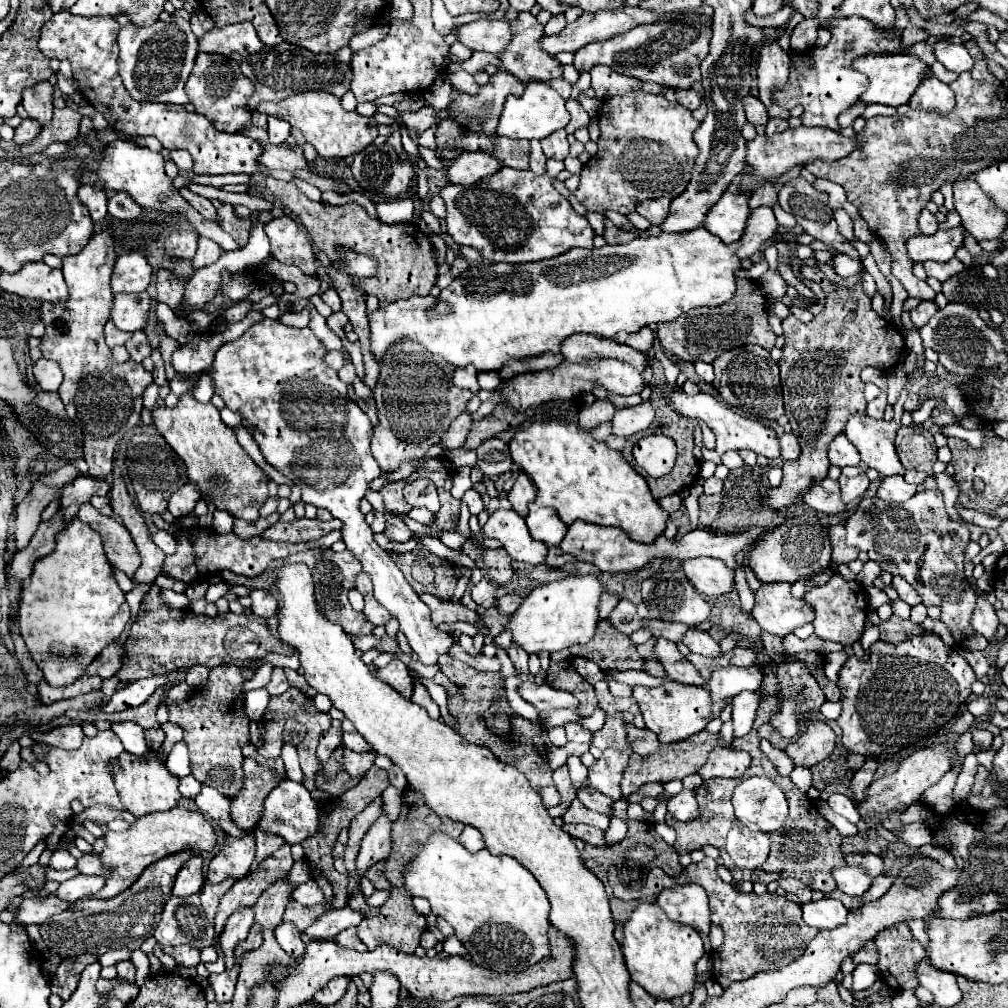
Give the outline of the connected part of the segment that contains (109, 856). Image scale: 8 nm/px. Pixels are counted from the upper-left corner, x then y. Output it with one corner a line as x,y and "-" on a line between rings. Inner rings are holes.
184,807
142,815
136,819
136,823
132,823
130,829
122,833
108,831
102,839
106,845
100,853
100,863
104,871
108,871
108,877
104,877
106,885
96,895
92,895
98,899
110,899
128,889
140,877
146,865
158,861
160,857
166,857
166,853
178,853
186,847
192,851
212,851
216,843
216,835
208,819
200,811
190,811

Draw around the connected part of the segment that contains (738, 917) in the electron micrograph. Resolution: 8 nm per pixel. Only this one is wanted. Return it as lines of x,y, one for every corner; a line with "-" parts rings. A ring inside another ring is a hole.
706,857
704,861
686,867
682,881
702,885
708,891
712,923
718,923
724,931
724,943
712,951
712,975
722,989
734,981
750,979
760,971
782,967
786,961
800,957
802,949
806,949
808,941
818,933
804,923
800,905
780,895
766,893
758,897
754,893
740,893
734,885
726,885
718,877
716,867
718,863

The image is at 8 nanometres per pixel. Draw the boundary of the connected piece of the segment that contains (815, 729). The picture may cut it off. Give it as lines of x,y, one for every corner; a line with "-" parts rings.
812,721
808,729
786,749
795,766
811,767
826,759
835,748
836,735
824,721

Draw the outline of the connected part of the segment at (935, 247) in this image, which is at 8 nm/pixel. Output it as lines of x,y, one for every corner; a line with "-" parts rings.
964,227
948,229
948,231
936,231
934,235
914,235
906,241
908,257
914,263
924,263
928,259
946,263
954,257
956,249
964,241

